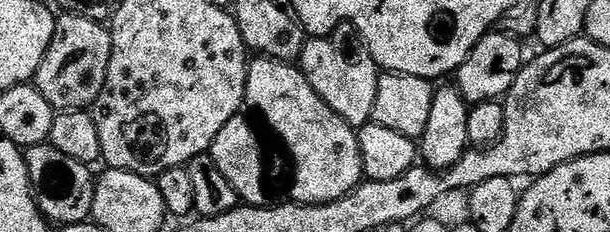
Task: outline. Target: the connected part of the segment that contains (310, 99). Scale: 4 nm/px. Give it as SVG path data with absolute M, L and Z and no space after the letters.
M266 56L251 59L245 103L249 107L251 104L274 127L275 134L286 143L294 159L294 185L290 188L293 203L327 204L363 183L357 131L312 90L301 67L285 60L269 60Z

